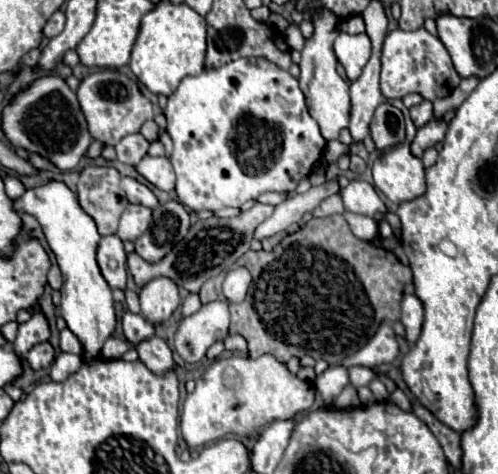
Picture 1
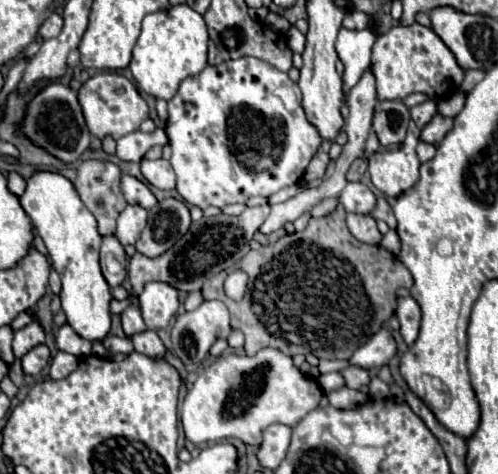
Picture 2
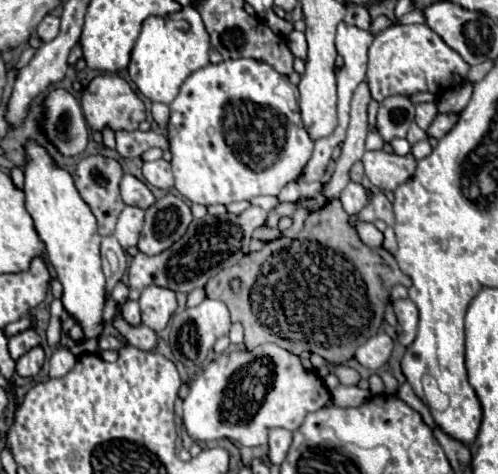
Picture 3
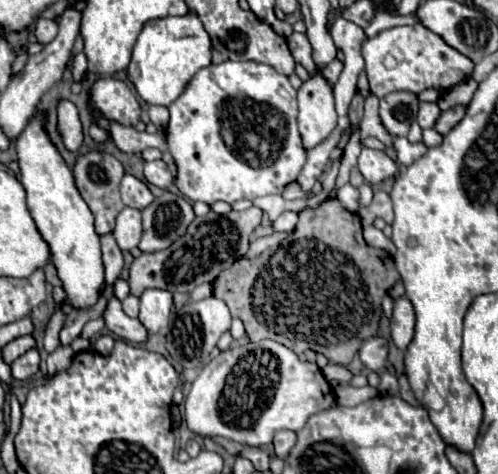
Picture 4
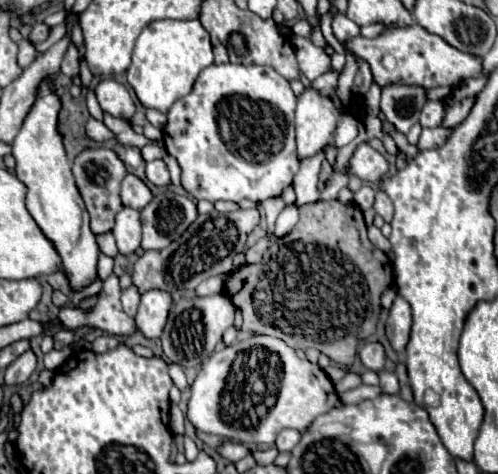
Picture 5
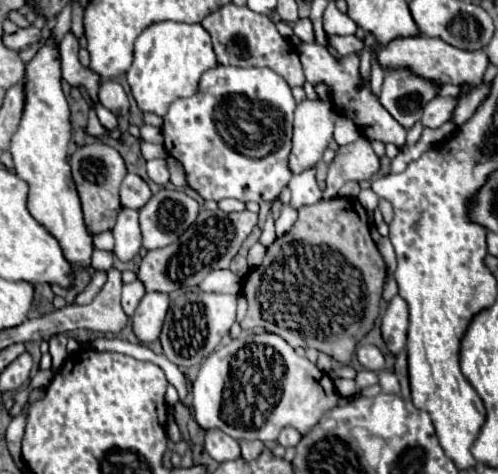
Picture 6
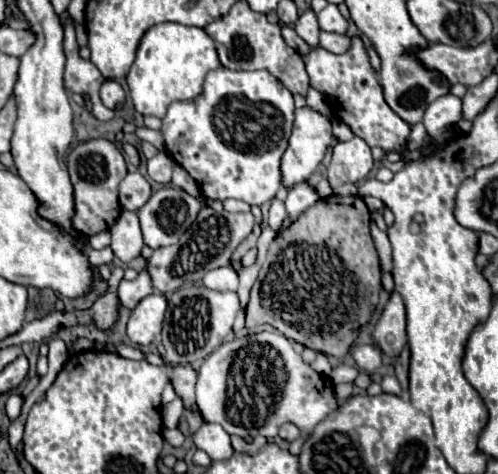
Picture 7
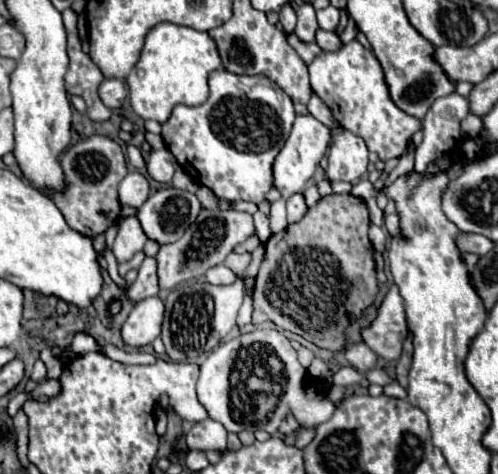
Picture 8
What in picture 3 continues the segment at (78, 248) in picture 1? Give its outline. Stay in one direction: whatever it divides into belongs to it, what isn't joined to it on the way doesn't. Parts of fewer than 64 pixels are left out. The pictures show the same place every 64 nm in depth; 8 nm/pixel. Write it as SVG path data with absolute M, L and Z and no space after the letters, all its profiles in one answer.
M34 140L24 144L24 194L26 210L34 220L36 232L42 238L48 258L64 286L62 304L82 324L84 338L98 338L102 332L102 308L104 308L104 274L100 266L100 234L96 230L96 218L88 204L76 192L72 174L58 168L48 150Z

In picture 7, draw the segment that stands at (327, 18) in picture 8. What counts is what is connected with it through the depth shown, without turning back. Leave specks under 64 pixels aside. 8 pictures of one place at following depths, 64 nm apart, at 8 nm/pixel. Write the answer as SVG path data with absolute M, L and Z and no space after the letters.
M328 4L328 6L317 15L317 20L318 24L320 24L320 30L326 30L326 32L344 34L346 28L348 28L348 20L340 14L340 10L338 10L336 4Z

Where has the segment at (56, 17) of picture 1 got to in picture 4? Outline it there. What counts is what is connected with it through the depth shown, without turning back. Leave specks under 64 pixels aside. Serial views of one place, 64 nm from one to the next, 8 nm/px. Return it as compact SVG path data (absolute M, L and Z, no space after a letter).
M38 18L36 26L34 26L34 36L38 38L38 42L48 44L54 40L54 36L58 34L58 24L54 20L46 20L46 18Z

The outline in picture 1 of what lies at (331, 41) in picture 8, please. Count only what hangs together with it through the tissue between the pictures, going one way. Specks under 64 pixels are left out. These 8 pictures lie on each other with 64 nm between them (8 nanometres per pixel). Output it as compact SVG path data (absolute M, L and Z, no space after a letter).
M398 28L388 32L382 44L380 62L380 90L384 98L404 98L410 92L418 92L426 100L436 100L450 96L450 92L460 84L460 76L450 60L446 46L440 42L440 38L432 36L424 28L412 32Z

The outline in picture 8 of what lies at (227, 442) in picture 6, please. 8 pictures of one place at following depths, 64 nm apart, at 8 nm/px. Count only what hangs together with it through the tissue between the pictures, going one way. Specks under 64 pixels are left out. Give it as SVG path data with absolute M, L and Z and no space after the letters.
M202 420L186 434L188 450L218 450L226 452L226 428L214 420Z

